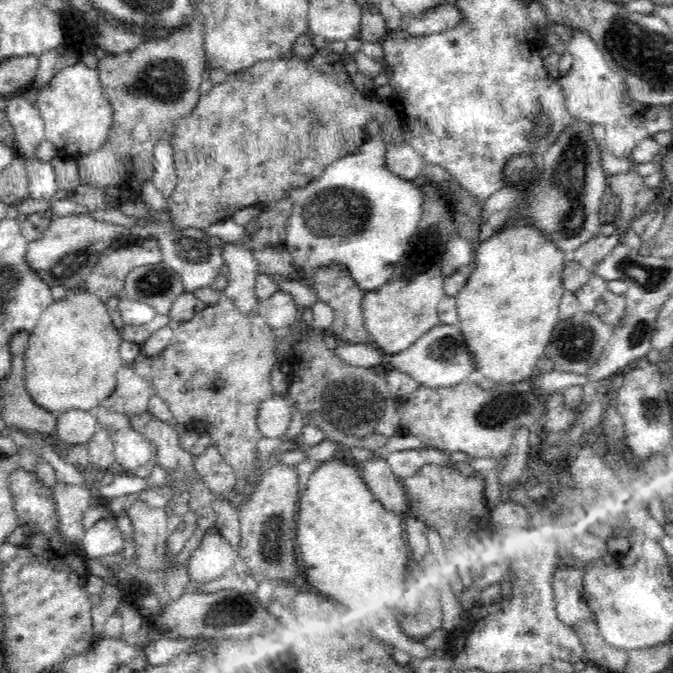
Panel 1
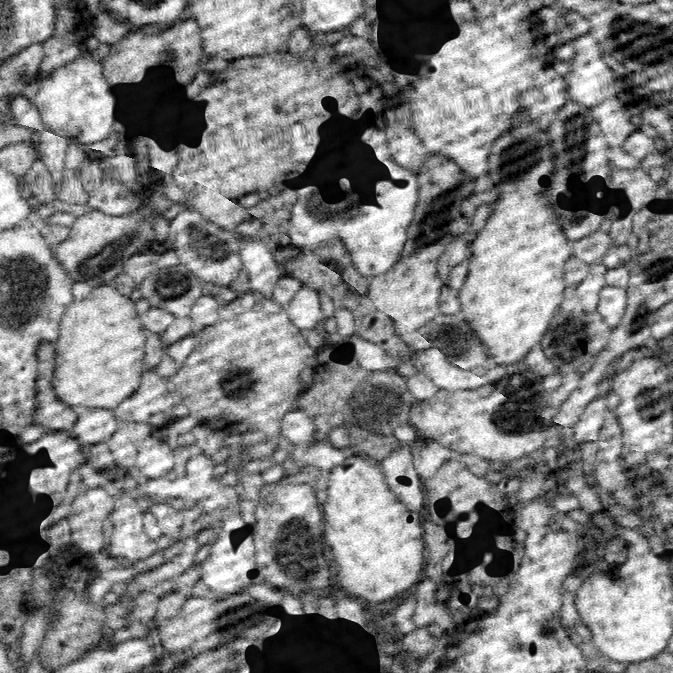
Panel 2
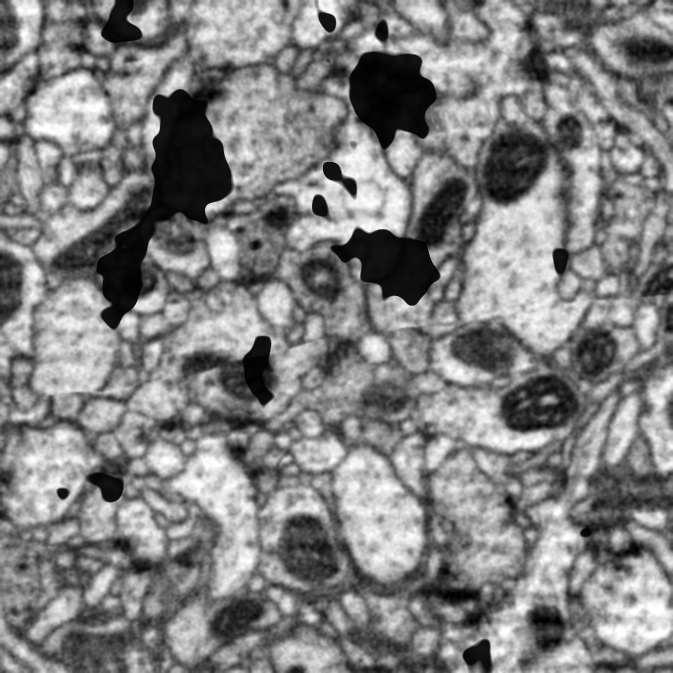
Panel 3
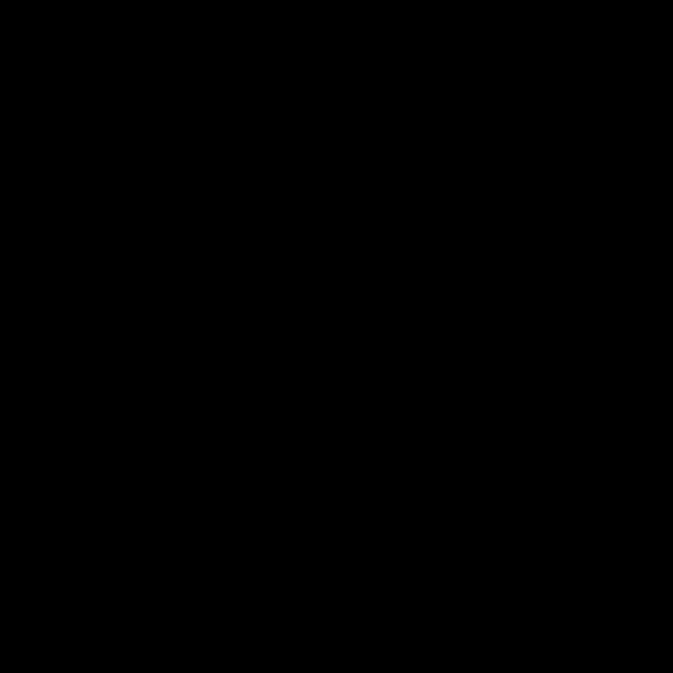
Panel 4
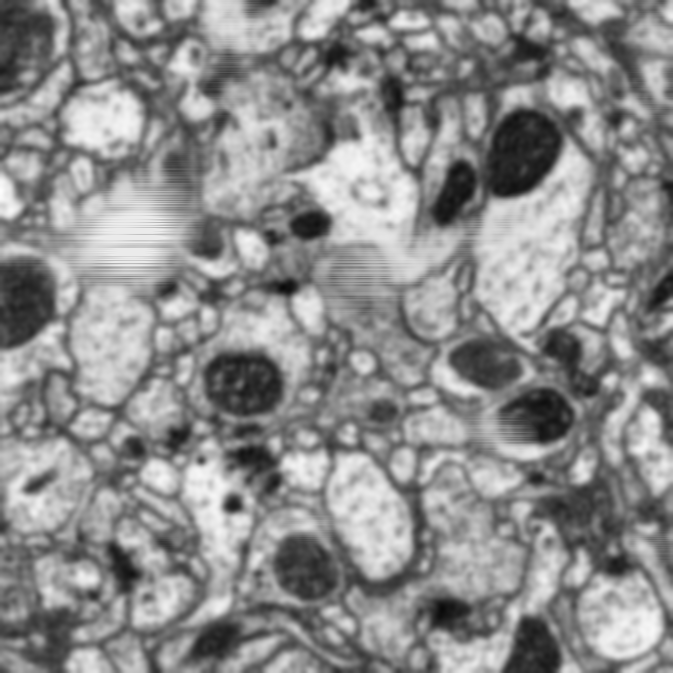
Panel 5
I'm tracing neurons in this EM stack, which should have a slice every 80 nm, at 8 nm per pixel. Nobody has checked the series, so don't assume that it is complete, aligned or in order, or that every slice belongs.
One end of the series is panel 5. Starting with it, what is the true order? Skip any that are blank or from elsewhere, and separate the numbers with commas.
5, 3, 2, 1

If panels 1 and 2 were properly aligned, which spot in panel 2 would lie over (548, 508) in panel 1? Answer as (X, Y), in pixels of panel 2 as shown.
(569, 507)

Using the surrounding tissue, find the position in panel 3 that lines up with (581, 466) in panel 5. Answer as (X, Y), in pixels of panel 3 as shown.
(589, 456)

